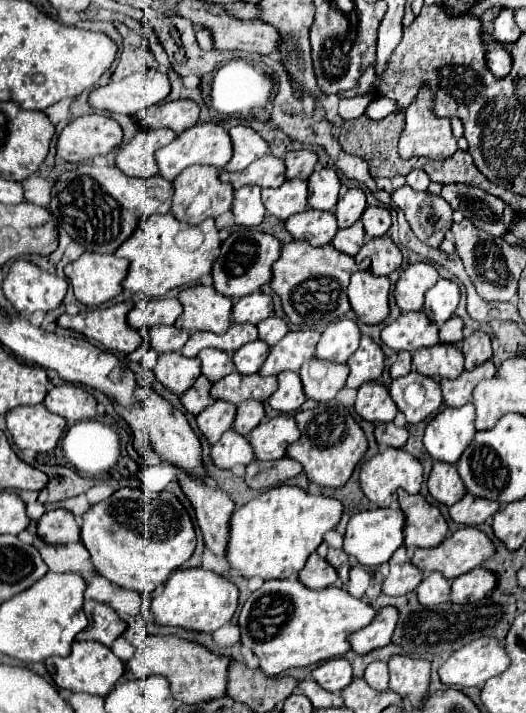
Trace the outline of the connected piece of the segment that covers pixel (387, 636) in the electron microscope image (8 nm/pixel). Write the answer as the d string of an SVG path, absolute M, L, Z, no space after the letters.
M395 607L381 609L367 627L363 627L361 631L355 631L355 635L351 635L351 639L349 639L351 651L365 655L373 649L389 645L393 629L397 625L397 617L399 617L399 613Z

